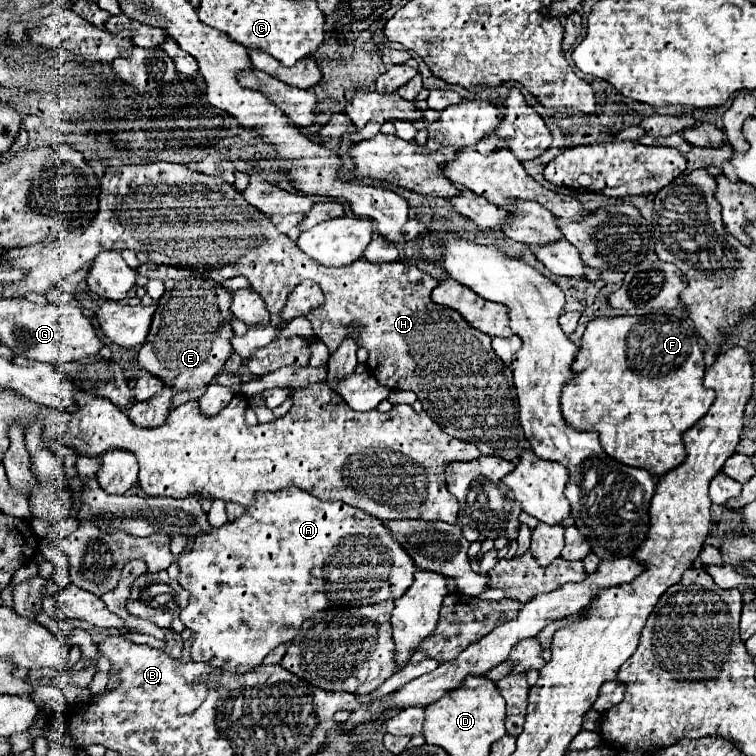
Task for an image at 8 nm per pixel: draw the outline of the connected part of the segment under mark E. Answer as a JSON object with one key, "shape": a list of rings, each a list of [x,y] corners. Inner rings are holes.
{"shape":[[[140,265],[138,273],[148,279],[162,279],[166,283],[166,291],[158,301],[158,311],[152,319],[148,339],[138,353],[140,367],[162,379],[164,385],[172,387],[176,393],[210,385],[210,381],[224,369],[224,363],[232,353],[232,293],[224,291],[220,285],[216,285],[216,281],[202,277],[202,273],[192,269]]]}

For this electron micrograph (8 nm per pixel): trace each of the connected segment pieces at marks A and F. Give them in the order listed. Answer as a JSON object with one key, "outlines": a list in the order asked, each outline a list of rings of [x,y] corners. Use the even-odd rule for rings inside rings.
{"outlines":[[[[296,487],[280,489],[276,493],[258,493],[254,503],[248,505],[246,511],[238,519],[228,521],[222,527],[212,529],[208,533],[198,533],[194,537],[192,547],[178,555],[178,565],[180,565],[178,583],[186,591],[190,591],[190,601],[188,601],[188,607],[182,609],[180,621],[184,623],[184,627],[188,627],[194,633],[192,647],[190,647],[192,659],[208,663],[212,667],[232,671],[232,673],[246,673],[246,671],[252,671],[254,667],[258,667],[272,649],[276,649],[282,643],[290,643],[296,637],[304,619],[312,617],[316,611],[322,611],[328,607],[340,607],[340,605],[358,607],[358,605],[380,603],[386,599],[398,599],[412,585],[412,579],[414,579],[412,559],[408,559],[408,555],[404,555],[404,549],[392,539],[392,535],[388,535],[386,527],[378,519],[374,519],[372,515],[368,515],[356,507],[350,507],[342,501],[320,501],[314,495],[308,495],[306,491],[300,491]]],[[[666,313],[592,319],[582,335],[572,371],[574,377],[562,387],[560,395],[560,411],[566,423],[576,431],[598,433],[606,455],[628,467],[646,469],[654,477],[662,477],[686,459],[682,433],[704,417],[714,403],[714,391],[702,385],[704,355],[694,325]]]]}

